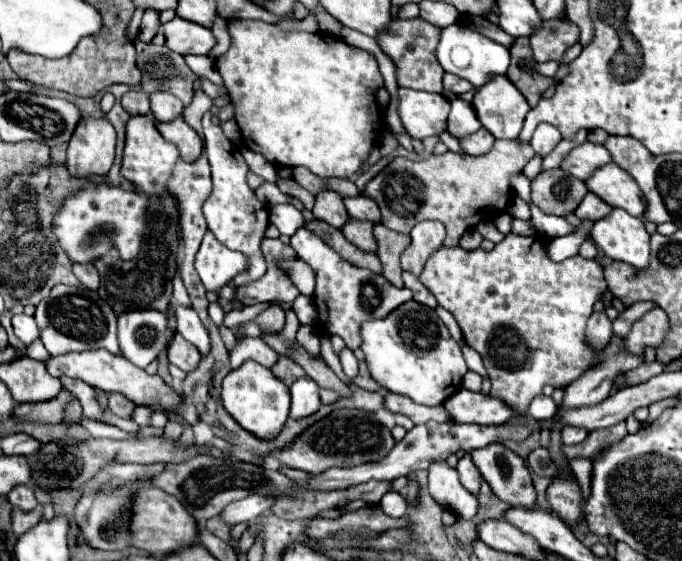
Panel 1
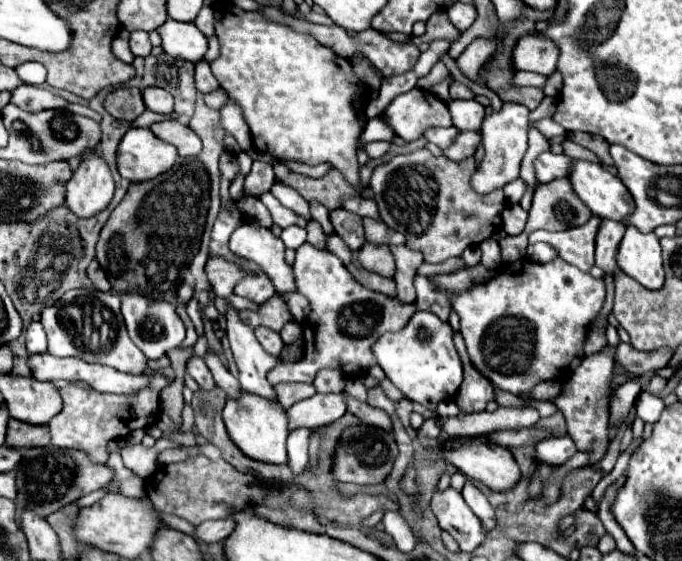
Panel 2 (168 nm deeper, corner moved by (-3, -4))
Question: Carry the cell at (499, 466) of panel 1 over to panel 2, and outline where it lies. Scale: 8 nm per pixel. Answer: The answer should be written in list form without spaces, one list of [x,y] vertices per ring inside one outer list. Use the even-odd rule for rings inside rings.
[[[468,438],[464,446],[450,450],[448,462],[462,470],[470,480],[482,482],[494,492],[512,490],[522,478],[508,448],[488,446],[486,442],[476,442],[476,438]]]

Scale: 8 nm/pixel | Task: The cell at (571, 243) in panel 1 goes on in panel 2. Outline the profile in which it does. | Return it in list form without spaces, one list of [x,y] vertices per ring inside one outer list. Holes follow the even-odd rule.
[[[538,242],[538,244],[530,244],[528,250],[526,250],[526,256],[534,262],[550,262],[558,256],[558,252],[552,248],[552,246],[546,246],[544,242]]]

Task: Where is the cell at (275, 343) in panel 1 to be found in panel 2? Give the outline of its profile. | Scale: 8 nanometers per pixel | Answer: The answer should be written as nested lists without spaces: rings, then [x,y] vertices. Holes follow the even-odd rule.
[[[288,322],[282,330],[280,330],[280,336],[286,344],[292,344],[294,340],[298,340],[302,336],[302,326],[298,322]]]

